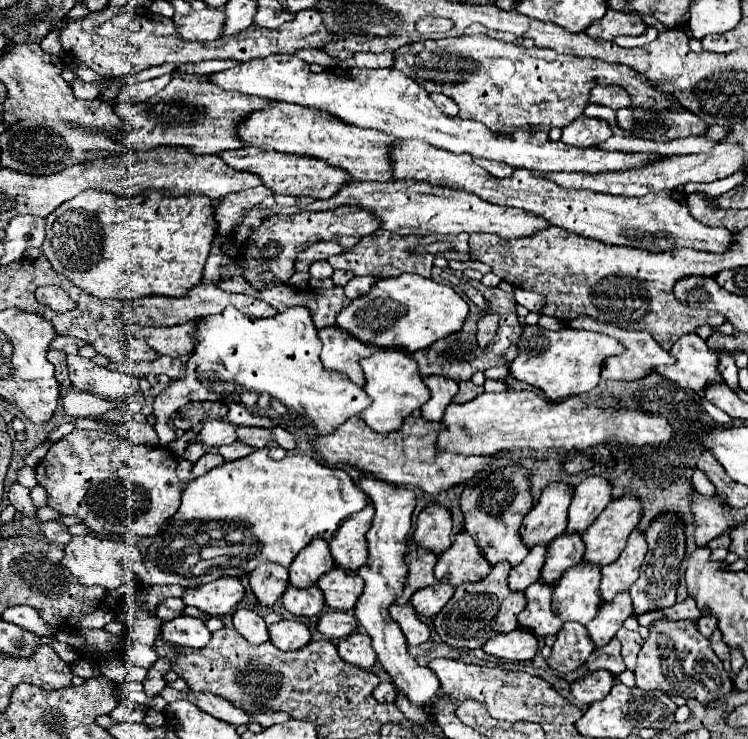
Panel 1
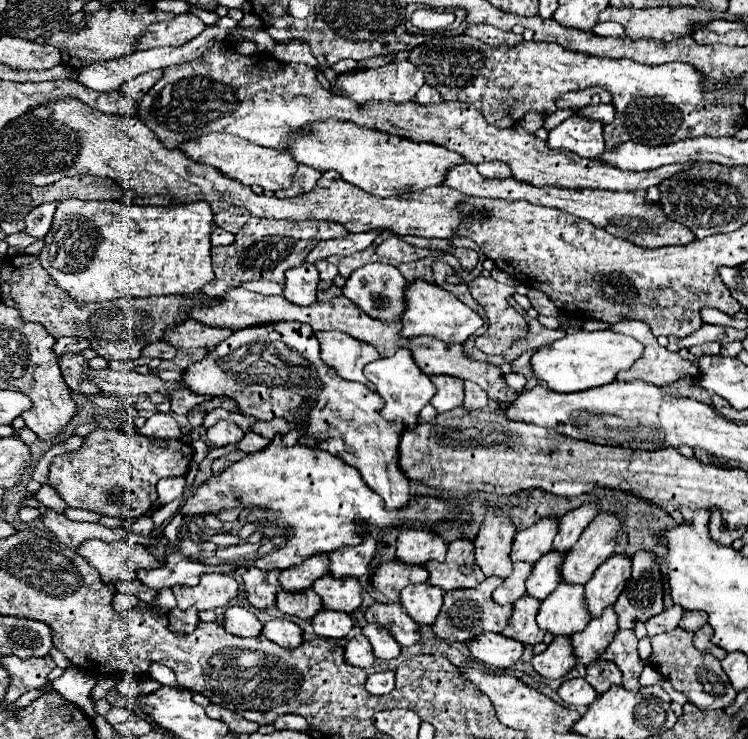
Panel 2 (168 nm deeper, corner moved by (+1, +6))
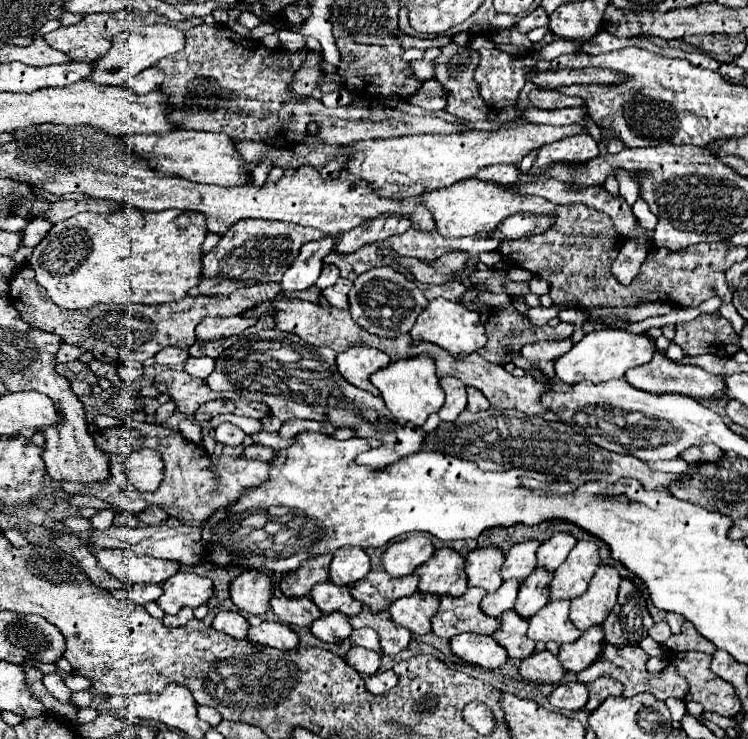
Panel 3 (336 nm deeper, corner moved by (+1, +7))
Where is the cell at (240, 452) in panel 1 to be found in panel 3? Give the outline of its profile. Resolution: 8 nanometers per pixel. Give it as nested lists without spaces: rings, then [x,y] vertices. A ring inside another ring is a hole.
[[[260,431],[260,433],[252,435],[252,439],[256,445],[266,445],[266,447],[272,447],[274,451],[280,451],[280,449],[286,449],[292,445],[292,441],[284,441],[276,433],[268,433],[268,431]]]

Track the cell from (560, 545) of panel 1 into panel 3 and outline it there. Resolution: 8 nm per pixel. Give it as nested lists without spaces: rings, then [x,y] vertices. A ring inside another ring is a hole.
[[[536,567],[528,579],[524,579],[518,599],[514,605],[514,611],[522,615],[524,619],[530,619],[536,615],[546,603],[548,603],[548,583],[552,581],[552,573],[544,571],[542,567]]]

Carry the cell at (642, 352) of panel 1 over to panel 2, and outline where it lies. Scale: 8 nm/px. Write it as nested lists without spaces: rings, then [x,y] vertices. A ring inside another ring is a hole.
[[[626,320],[614,324],[612,330],[620,334],[632,334],[632,338],[638,338],[638,342],[644,344],[644,356],[636,360],[636,364],[632,364],[630,370],[620,372],[618,380],[644,380],[656,386],[670,386],[684,376],[690,378],[700,376],[700,368],[694,362],[682,358],[680,354],[668,352],[664,346],[660,346],[656,336],[650,332],[646,324]]]

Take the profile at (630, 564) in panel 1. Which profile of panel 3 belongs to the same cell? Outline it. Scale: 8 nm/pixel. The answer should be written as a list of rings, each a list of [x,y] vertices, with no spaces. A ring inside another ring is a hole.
[[[612,565],[598,567],[586,593],[572,599],[572,605],[570,605],[572,623],[576,623],[580,631],[586,631],[592,625],[604,623],[604,619],[608,617],[608,613],[616,603],[620,583],[622,583],[622,577],[616,567]]]

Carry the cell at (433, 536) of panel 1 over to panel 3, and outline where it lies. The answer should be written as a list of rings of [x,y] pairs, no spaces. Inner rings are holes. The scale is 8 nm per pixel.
[[[408,535],[392,543],[382,555],[382,567],[392,577],[404,577],[414,573],[436,553],[428,535]]]

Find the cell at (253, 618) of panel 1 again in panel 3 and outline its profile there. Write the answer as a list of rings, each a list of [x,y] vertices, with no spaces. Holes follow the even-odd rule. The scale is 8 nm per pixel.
[[[220,611],[214,617],[212,627],[220,633],[226,633],[226,635],[234,637],[234,639],[246,639],[250,623],[238,611]]]

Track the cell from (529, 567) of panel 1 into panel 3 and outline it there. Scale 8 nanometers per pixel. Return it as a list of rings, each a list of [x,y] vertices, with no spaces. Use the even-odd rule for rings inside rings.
[[[506,579],[506,581],[500,585],[500,589],[496,589],[494,593],[488,593],[488,595],[484,597],[484,601],[480,603],[482,611],[484,611],[486,615],[500,617],[504,611],[508,611],[508,609],[514,607],[518,589],[520,589],[520,581],[518,581],[518,579]]]

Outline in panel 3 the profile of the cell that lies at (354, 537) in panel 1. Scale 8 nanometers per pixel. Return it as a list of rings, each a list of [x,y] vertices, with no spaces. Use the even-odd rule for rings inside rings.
[[[340,549],[330,563],[330,581],[336,585],[350,585],[370,571],[370,557],[364,549]]]

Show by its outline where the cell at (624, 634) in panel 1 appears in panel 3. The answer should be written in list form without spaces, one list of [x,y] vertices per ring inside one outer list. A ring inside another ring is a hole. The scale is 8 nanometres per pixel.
[[[606,645],[604,649],[602,649],[602,653],[600,653],[600,657],[596,659],[596,663],[592,663],[590,667],[586,667],[584,671],[580,671],[578,673],[578,681],[580,683],[590,683],[590,681],[594,681],[594,679],[598,679],[598,677],[614,677],[614,679],[618,679],[618,681],[622,681],[622,685],[624,685],[624,697],[632,697],[632,695],[638,695],[638,693],[654,693],[658,699],[668,699],[668,697],[678,697],[678,699],[682,699],[684,695],[686,695],[686,691],[688,691],[688,683],[686,683],[686,679],[684,677],[680,677],[678,673],[676,673],[676,669],[672,667],[672,685],[666,685],[666,681],[664,679],[668,679],[668,675],[670,673],[654,673],[654,675],[650,675],[648,671],[646,671],[646,661],[648,661],[648,655],[640,649],[640,645],[624,645],[624,647],[612,647],[612,645]]]

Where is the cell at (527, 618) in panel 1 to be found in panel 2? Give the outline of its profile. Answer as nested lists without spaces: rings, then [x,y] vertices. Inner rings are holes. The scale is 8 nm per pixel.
[[[522,596],[520,600],[516,600],[516,604],[512,606],[514,612],[502,634],[518,640],[522,644],[530,644],[530,646],[542,642],[546,632],[540,632],[540,628],[536,624],[538,608],[540,608],[540,602],[532,600],[532,596]]]

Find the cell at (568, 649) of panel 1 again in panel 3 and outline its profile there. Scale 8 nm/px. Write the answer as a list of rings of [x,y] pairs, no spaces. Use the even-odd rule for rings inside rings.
[[[546,649],[542,653],[536,653],[536,655],[530,655],[528,659],[524,659],[520,663],[520,675],[532,683],[556,685],[562,681],[562,677],[566,673],[564,673],[564,665],[560,663],[558,655],[554,655]]]

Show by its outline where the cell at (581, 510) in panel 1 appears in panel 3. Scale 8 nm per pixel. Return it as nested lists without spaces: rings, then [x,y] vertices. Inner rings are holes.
[[[556,531],[548,541],[544,541],[538,551],[538,565],[546,567],[548,571],[556,571],[564,559],[568,557],[570,549],[576,545],[576,537],[570,531]]]

